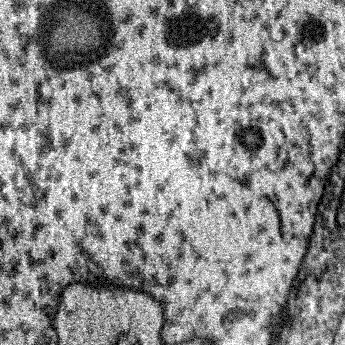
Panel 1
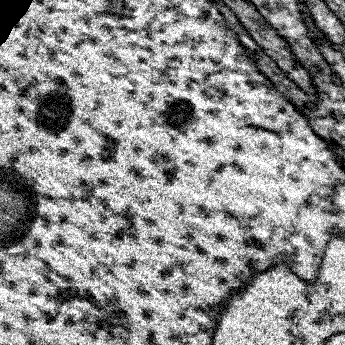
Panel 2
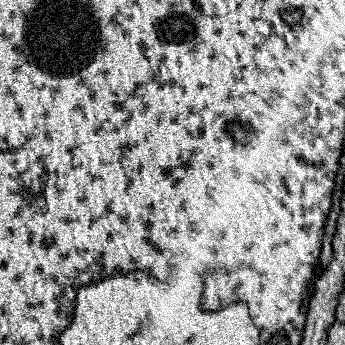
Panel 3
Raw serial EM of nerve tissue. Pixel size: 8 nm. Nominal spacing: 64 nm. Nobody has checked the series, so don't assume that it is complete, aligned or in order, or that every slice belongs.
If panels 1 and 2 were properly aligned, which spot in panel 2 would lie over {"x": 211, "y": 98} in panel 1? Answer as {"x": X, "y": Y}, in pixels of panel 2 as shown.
{"x": 128, "y": 125}

